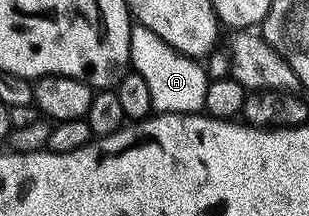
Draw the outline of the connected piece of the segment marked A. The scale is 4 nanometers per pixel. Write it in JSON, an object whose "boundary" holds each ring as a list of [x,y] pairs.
{"boundary":[[[134,24],[129,31],[129,63],[132,72],[143,75],[151,90],[151,103],[157,113],[201,113],[207,99],[210,79],[198,58],[175,51],[155,31]]]}

